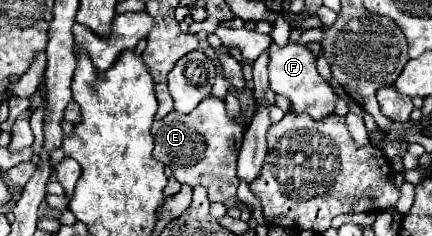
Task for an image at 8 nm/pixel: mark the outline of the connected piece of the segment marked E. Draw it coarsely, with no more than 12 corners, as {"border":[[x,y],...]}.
{"border":[[209,95],[153,123],[153,157],[237,207],[245,127]]}

